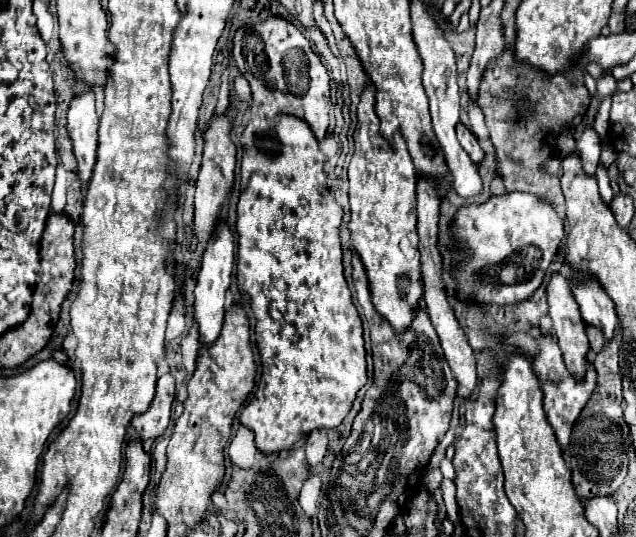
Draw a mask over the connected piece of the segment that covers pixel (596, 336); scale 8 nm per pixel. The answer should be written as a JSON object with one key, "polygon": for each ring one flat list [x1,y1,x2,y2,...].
{"polygon":[[586,326,586,334,588,334,588,340,590,340,592,352,598,354,604,348,604,334,594,326]]}

